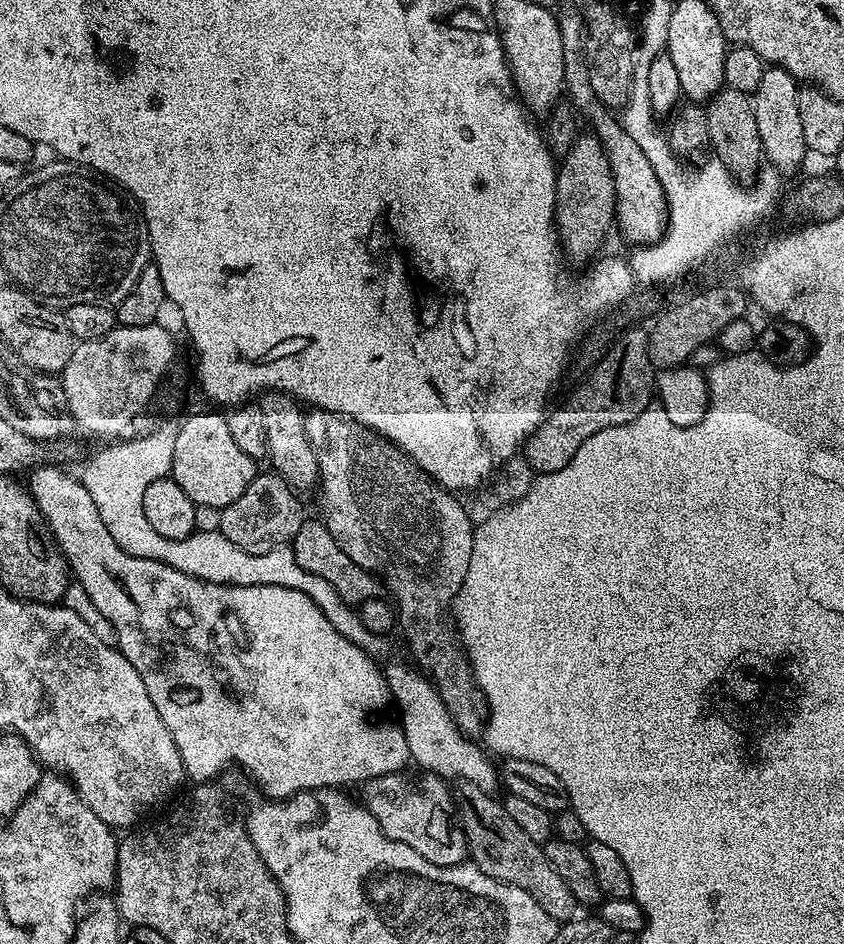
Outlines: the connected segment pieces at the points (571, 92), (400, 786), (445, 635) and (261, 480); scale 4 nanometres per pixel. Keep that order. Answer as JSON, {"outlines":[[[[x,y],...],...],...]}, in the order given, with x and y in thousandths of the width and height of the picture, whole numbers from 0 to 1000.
{"outlines":[[[[673,13],[662,18],[666,49],[668,50],[668,92],[672,105],[679,115],[688,124],[697,126],[700,139],[713,150],[718,159],[718,167],[723,172],[723,180],[727,191],[727,206],[730,207],[729,236],[732,246],[749,257],[749,261],[767,261],[776,258],[787,252],[794,236],[794,221],[791,212],[787,208],[787,198],[775,178],[765,167],[763,160],[746,146],[739,138],[738,130],[730,127],[724,118],[699,95],[699,78],[694,78],[694,66],[690,54],[690,39],[692,36],[692,23],[686,16]]],[[[473,817],[431,827],[425,836],[425,851],[443,862],[448,875],[463,890],[486,896],[486,900],[495,900],[505,913],[530,919],[551,914],[556,910],[555,889],[538,863],[537,836],[523,823],[511,820],[504,821],[504,826],[479,821]]],[[[370,432],[361,440],[360,450],[363,451],[363,464],[367,464],[367,472],[372,475],[372,481],[377,487],[377,498],[379,499],[377,522],[379,521],[380,542],[378,546],[382,548],[382,554],[391,561],[396,574],[400,574],[400,578],[405,578],[405,583],[410,587],[410,591],[415,591],[415,595],[429,600],[429,604],[444,608],[453,615],[454,622],[457,624],[457,627],[461,627],[459,630],[469,645],[473,668],[479,668],[479,678],[483,681],[483,686],[488,690],[489,697],[493,698],[491,700],[492,707],[506,719],[512,721],[513,727],[519,731],[519,735],[526,740],[526,747],[533,752],[533,756],[545,771],[545,774],[556,782],[564,782],[568,775],[570,779],[575,774],[578,765],[578,745],[571,735],[571,731],[564,725],[564,719],[559,713],[559,706],[555,702],[553,694],[543,677],[541,671],[538,668],[537,662],[533,660],[536,638],[539,636],[543,625],[552,612],[552,604],[557,600],[557,583],[559,582],[562,555],[560,552],[555,552],[553,540],[540,531],[544,529],[539,524],[536,524],[530,518],[521,516],[515,508],[511,508],[509,505],[500,500],[498,495],[475,475],[463,470],[462,467],[456,466],[447,458],[431,453],[424,447],[402,441],[398,436],[384,436],[380,432]]],[[[306,502],[296,511],[296,515],[287,519],[287,528],[277,528],[273,536],[261,539],[259,564],[273,570],[273,574],[277,574],[282,583],[291,583],[291,587],[315,587],[315,583],[345,577],[363,550],[354,529],[357,526],[346,514],[332,504]]]]}

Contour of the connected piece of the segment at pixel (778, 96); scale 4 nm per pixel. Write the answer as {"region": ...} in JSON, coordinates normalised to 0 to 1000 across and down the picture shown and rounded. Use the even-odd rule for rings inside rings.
{"region":[[[910,70],[903,78],[903,87],[889,102],[893,117],[893,129],[898,129],[904,166],[911,175],[922,180],[945,177],[953,169],[953,163],[955,164],[949,122],[945,121],[948,96],[945,86],[932,74],[923,70]]]}

